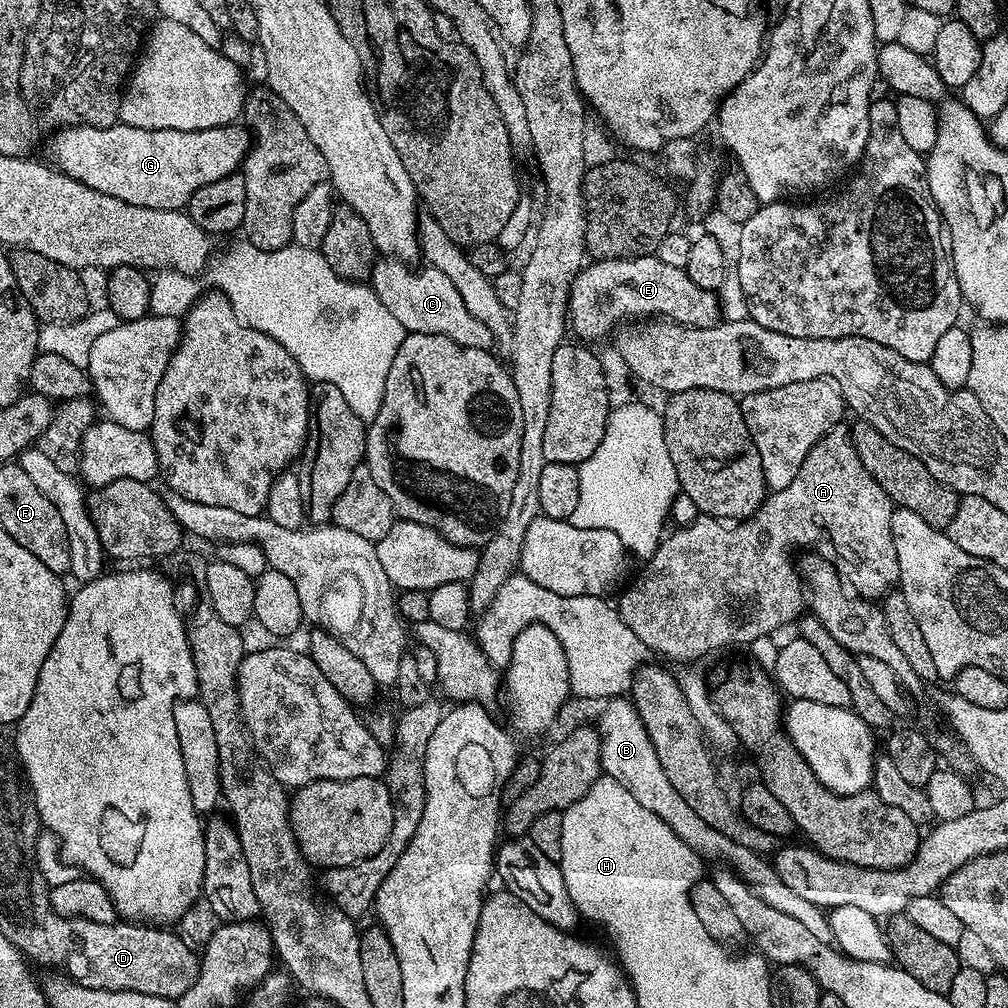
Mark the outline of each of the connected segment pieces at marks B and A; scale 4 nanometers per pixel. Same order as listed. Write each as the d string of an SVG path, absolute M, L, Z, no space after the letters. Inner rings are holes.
M611 697L605 704L607 704L604 710L600 714L598 722L596 722L596 729L600 733L600 765L601 771L610 777L613 777L616 782L622 783L626 790L630 790L630 794L634 795L646 810L650 810L651 813L656 814L662 821L666 822L668 826L677 834L678 838L681 838L686 842L686 846L690 846L692 850L701 856L701 859L707 860L720 860L716 862L723 862L730 865L732 870L736 872L741 879L748 882L749 886L757 894L758 898L762 899L762 902L766 902L768 906L772 906L774 910L779 910L782 914L787 914L792 918L795 918L806 927L806 930L810 931L810 934L814 935L814 938L818 942L822 942L824 945L834 946L836 939L830 924L828 922L828 915L825 909L816 906L814 903L809 902L806 898L799 897L795 894L790 886L786 886L786 882L782 882L776 872L775 865L768 861L761 853L756 851L750 851L748 847L741 846L737 843L730 841L726 835L721 834L714 827L710 826L708 822L704 822L702 818L698 818L698 814L694 813L689 805L685 802L685 799L678 794L678 790L674 789L674 786L670 785L670 780L666 776L666 770L662 769L662 762L658 759L657 751L654 750L653 743L650 742L649 734L646 732L645 724L640 718L640 714L636 710L636 705L633 704L631 699L627 697Z
M837 426L831 428L823 438L815 444L810 450L810 454L806 454L806 458L802 462L802 466L798 470L798 474L794 478L794 482L790 482L790 486L775 489L771 494L765 495L764 504L756 513L748 517L746 520L733 522L731 520L719 520L713 516L705 516L700 514L696 520L677 527L672 532L661 539L660 545L656 547L656 553L647 557L644 569L619 593L618 611L622 622L626 622L626 626L630 626L630 630L634 630L634 634L638 634L638 638L642 643L648 645L649 649L665 652L668 656L680 660L683 656L700 656L703 652L708 652L711 648L732 648L735 644L744 644L751 646L754 641L763 636L772 636L776 634L783 624L788 624L797 619L805 611L806 608L806 588L802 583L801 573L798 571L797 561L792 561L792 548L808 548L804 550L816 550L821 544L824 548L829 548L833 552L835 563L838 565L838 571L845 581L859 595L866 600L873 602L879 601L888 595L900 583L900 571L898 570L898 554L894 550L894 534L890 534L890 518L894 511L892 499L886 494L886 490L882 490L882 486L878 486L878 482L868 473L866 466L862 466L862 458L858 458L858 450L852 441L852 433L847 427Z

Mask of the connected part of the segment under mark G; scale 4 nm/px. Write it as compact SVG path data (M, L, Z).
M117 122L108 128L61 128L54 139L52 152L56 155L55 167L70 178L81 180L102 194L122 198L122 202L171 212L183 209L189 198L202 190L202 186L210 186L210 182L218 182L218 178L233 175L248 157L250 147L249 129L240 122L223 124L210 130L146 130Z

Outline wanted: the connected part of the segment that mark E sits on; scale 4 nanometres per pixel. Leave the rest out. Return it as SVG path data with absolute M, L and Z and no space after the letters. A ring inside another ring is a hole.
M654 254L639 256L629 260L596 260L580 269L576 281L572 284L572 293L568 299L568 323L571 331L581 336L584 342L600 340L612 332L612 312L620 316L644 316L640 318L663 318L677 324L689 324L692 328L709 328L721 323L720 300L716 292L706 290L690 278L690 274L678 266L662 262Z

